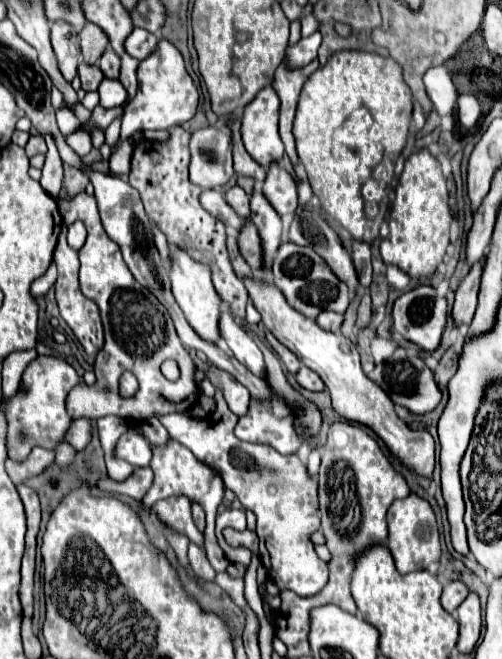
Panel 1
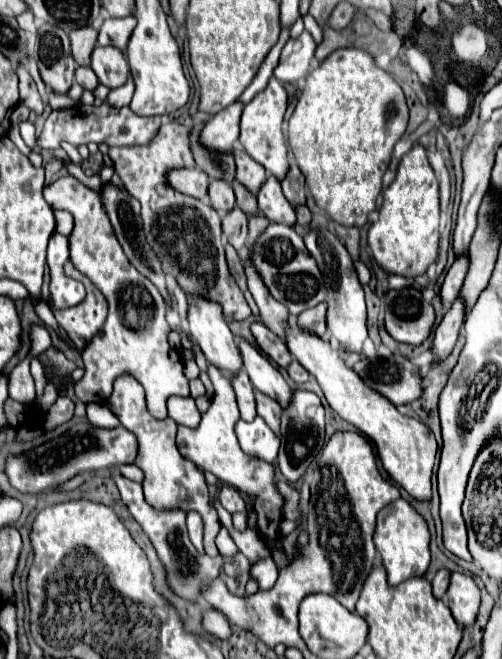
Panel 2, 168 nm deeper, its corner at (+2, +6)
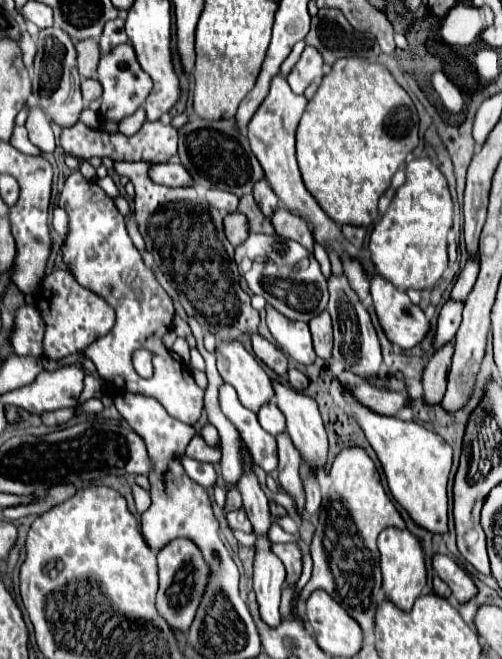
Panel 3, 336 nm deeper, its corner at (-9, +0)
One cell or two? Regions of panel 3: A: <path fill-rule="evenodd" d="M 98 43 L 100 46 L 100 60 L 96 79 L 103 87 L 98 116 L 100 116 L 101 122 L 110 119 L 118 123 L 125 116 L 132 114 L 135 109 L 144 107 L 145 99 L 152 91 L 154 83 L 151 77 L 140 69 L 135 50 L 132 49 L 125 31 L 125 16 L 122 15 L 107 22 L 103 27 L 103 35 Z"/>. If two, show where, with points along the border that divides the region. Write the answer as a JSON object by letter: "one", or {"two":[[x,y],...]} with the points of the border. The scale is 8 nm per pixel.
{"A":{"two":[[129,42],[119,44],[109,51],[100,53]]}}

